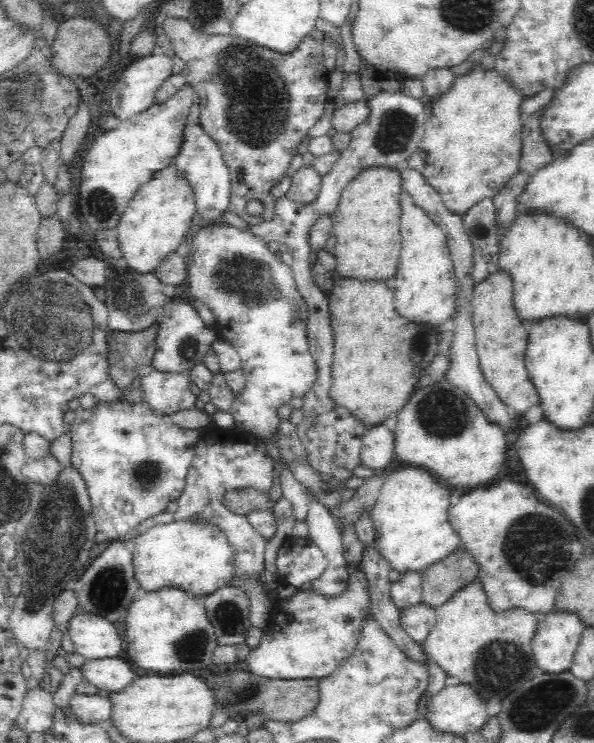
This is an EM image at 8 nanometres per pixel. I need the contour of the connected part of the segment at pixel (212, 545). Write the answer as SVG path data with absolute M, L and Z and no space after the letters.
M174 522L150 528L135 536L132 570L139 589L156 592L178 589L196 599L228 585L231 578L231 550L224 536L214 527L200 523Z

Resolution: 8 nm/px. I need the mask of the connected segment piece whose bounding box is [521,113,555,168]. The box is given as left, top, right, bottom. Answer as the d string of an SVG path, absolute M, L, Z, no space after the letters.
M534 113L529 117L529 120L522 126L523 134L523 147L522 147L522 160L544 168L550 162L554 162L554 152L542 140L539 131L539 113Z

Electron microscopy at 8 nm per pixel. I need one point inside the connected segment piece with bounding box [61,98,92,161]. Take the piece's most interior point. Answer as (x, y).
(76, 130)

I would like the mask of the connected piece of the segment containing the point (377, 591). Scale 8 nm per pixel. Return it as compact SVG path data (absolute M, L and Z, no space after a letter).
M375 548L368 550L368 552L363 550L363 554L362 568L367 580L368 603L373 617L378 621L380 628L392 639L392 642L398 647L398 650L401 650L414 664L428 669L428 666L430 666L430 660L428 660L429 656L424 652L423 645L410 638L400 624L401 610L391 599L391 582L388 579L390 569L388 568L388 565L383 558L380 558L380 555L375 551Z

